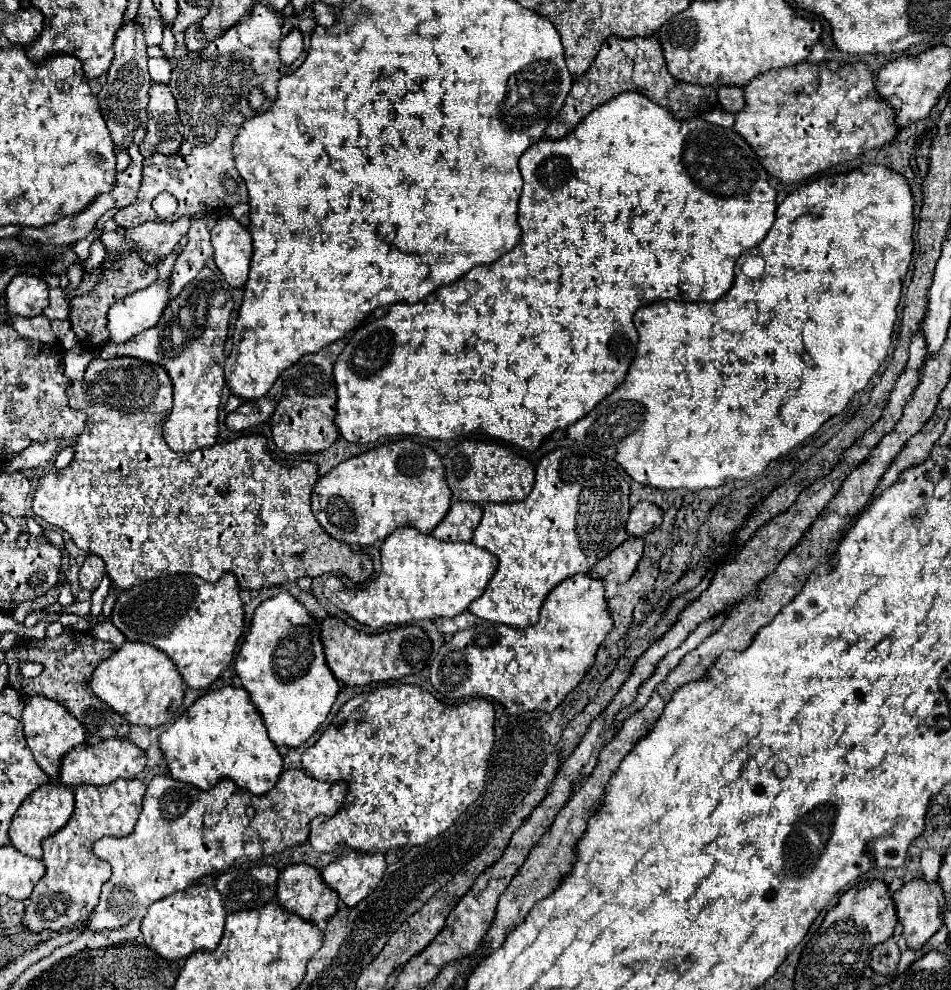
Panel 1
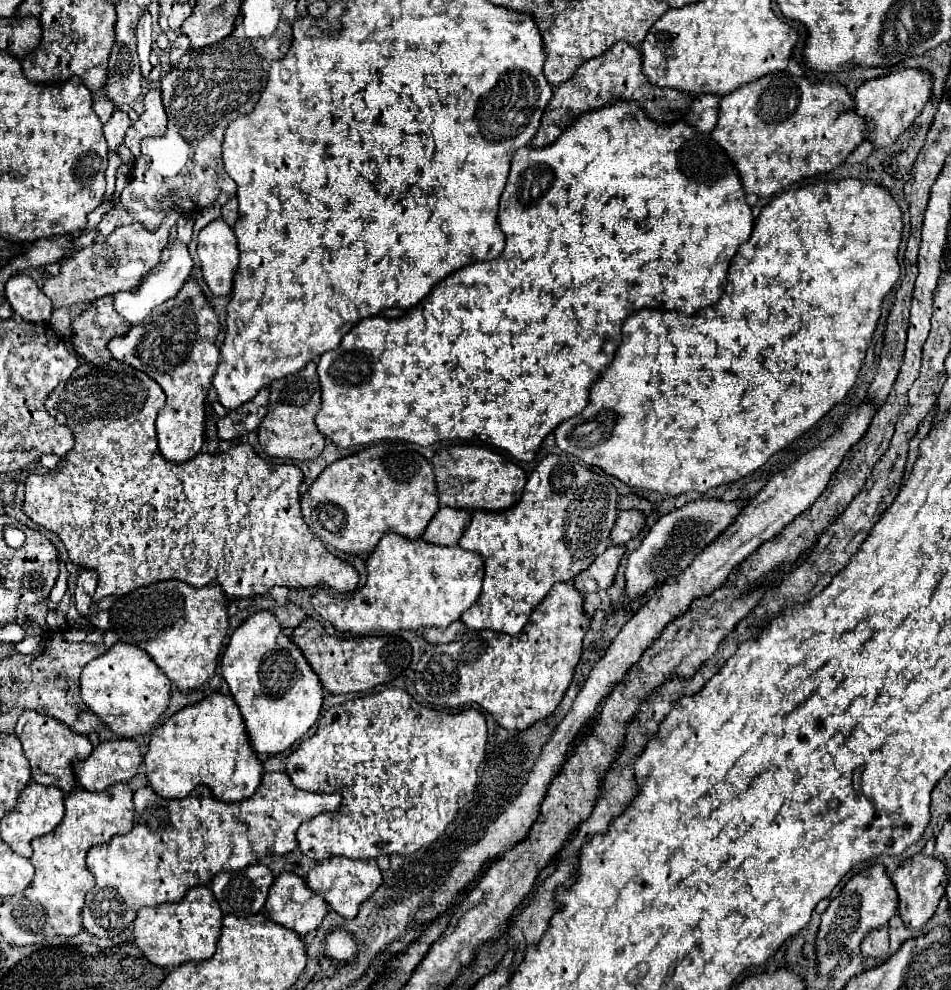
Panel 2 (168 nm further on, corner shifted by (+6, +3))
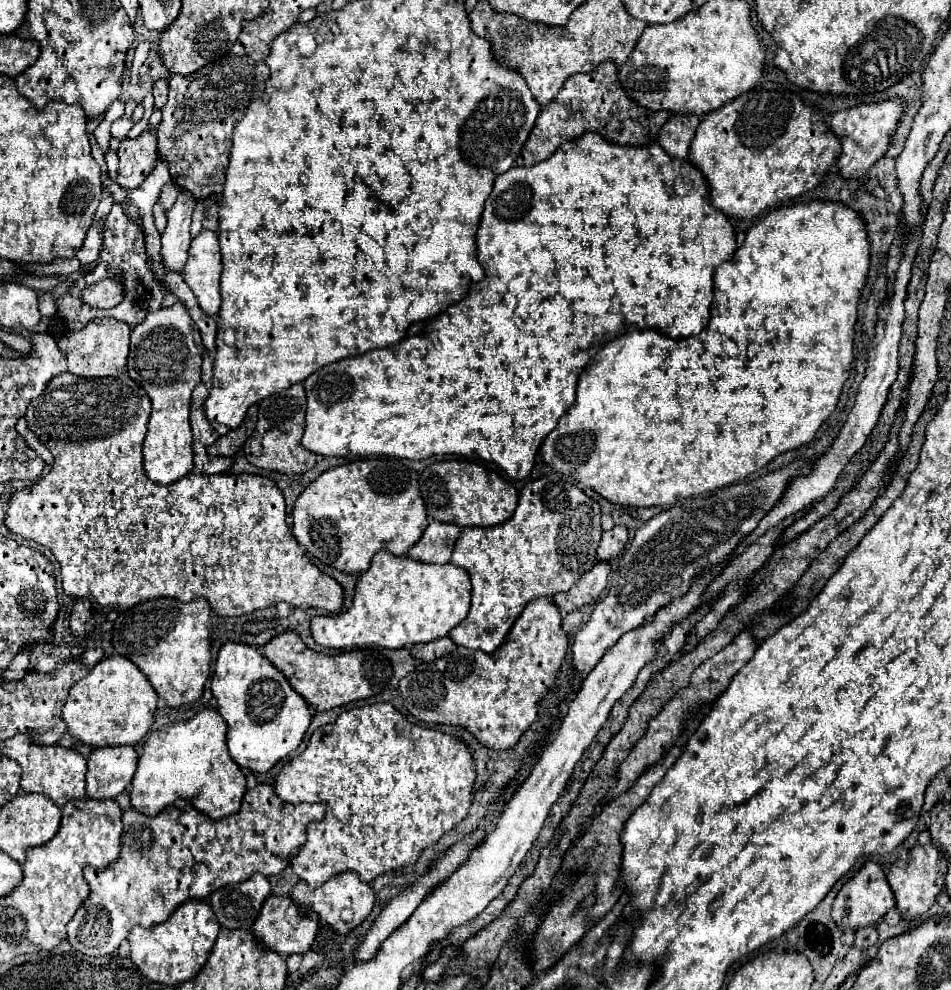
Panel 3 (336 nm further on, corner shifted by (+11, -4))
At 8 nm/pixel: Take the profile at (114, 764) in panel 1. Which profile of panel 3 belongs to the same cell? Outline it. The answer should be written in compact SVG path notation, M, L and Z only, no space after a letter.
M133 746L95 748L87 760L87 796L103 800L127 790L137 768L137 758Z

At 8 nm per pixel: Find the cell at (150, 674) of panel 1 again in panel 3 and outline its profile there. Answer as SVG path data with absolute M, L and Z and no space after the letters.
M115 654L99 660L83 680L73 684L63 706L63 722L77 742L91 748L135 746L151 730L155 706L157 694L149 680L145 680L145 674L131 660Z

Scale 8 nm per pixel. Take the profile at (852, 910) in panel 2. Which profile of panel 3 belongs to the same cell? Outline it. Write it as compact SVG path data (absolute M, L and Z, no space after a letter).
M869 860L861 866L861 870L839 890L835 902L833 902L833 920L841 924L841 930L853 928L859 930L861 926L875 926L891 908L895 906L895 896L893 890L889 888L889 882L885 878L883 868Z

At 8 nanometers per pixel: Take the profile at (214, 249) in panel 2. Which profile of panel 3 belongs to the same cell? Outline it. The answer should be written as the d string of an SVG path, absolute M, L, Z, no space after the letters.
M201 230L201 234L191 240L189 258L181 274L187 286L197 296L201 310L207 316L215 316L221 306L221 294L219 294L221 254L215 232Z

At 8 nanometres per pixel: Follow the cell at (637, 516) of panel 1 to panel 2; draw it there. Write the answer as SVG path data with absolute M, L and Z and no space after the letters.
M628 509L628 511L620 511L612 533L610 533L610 541L614 545L624 545L626 541L634 539L646 525L646 517L642 511L638 509Z

